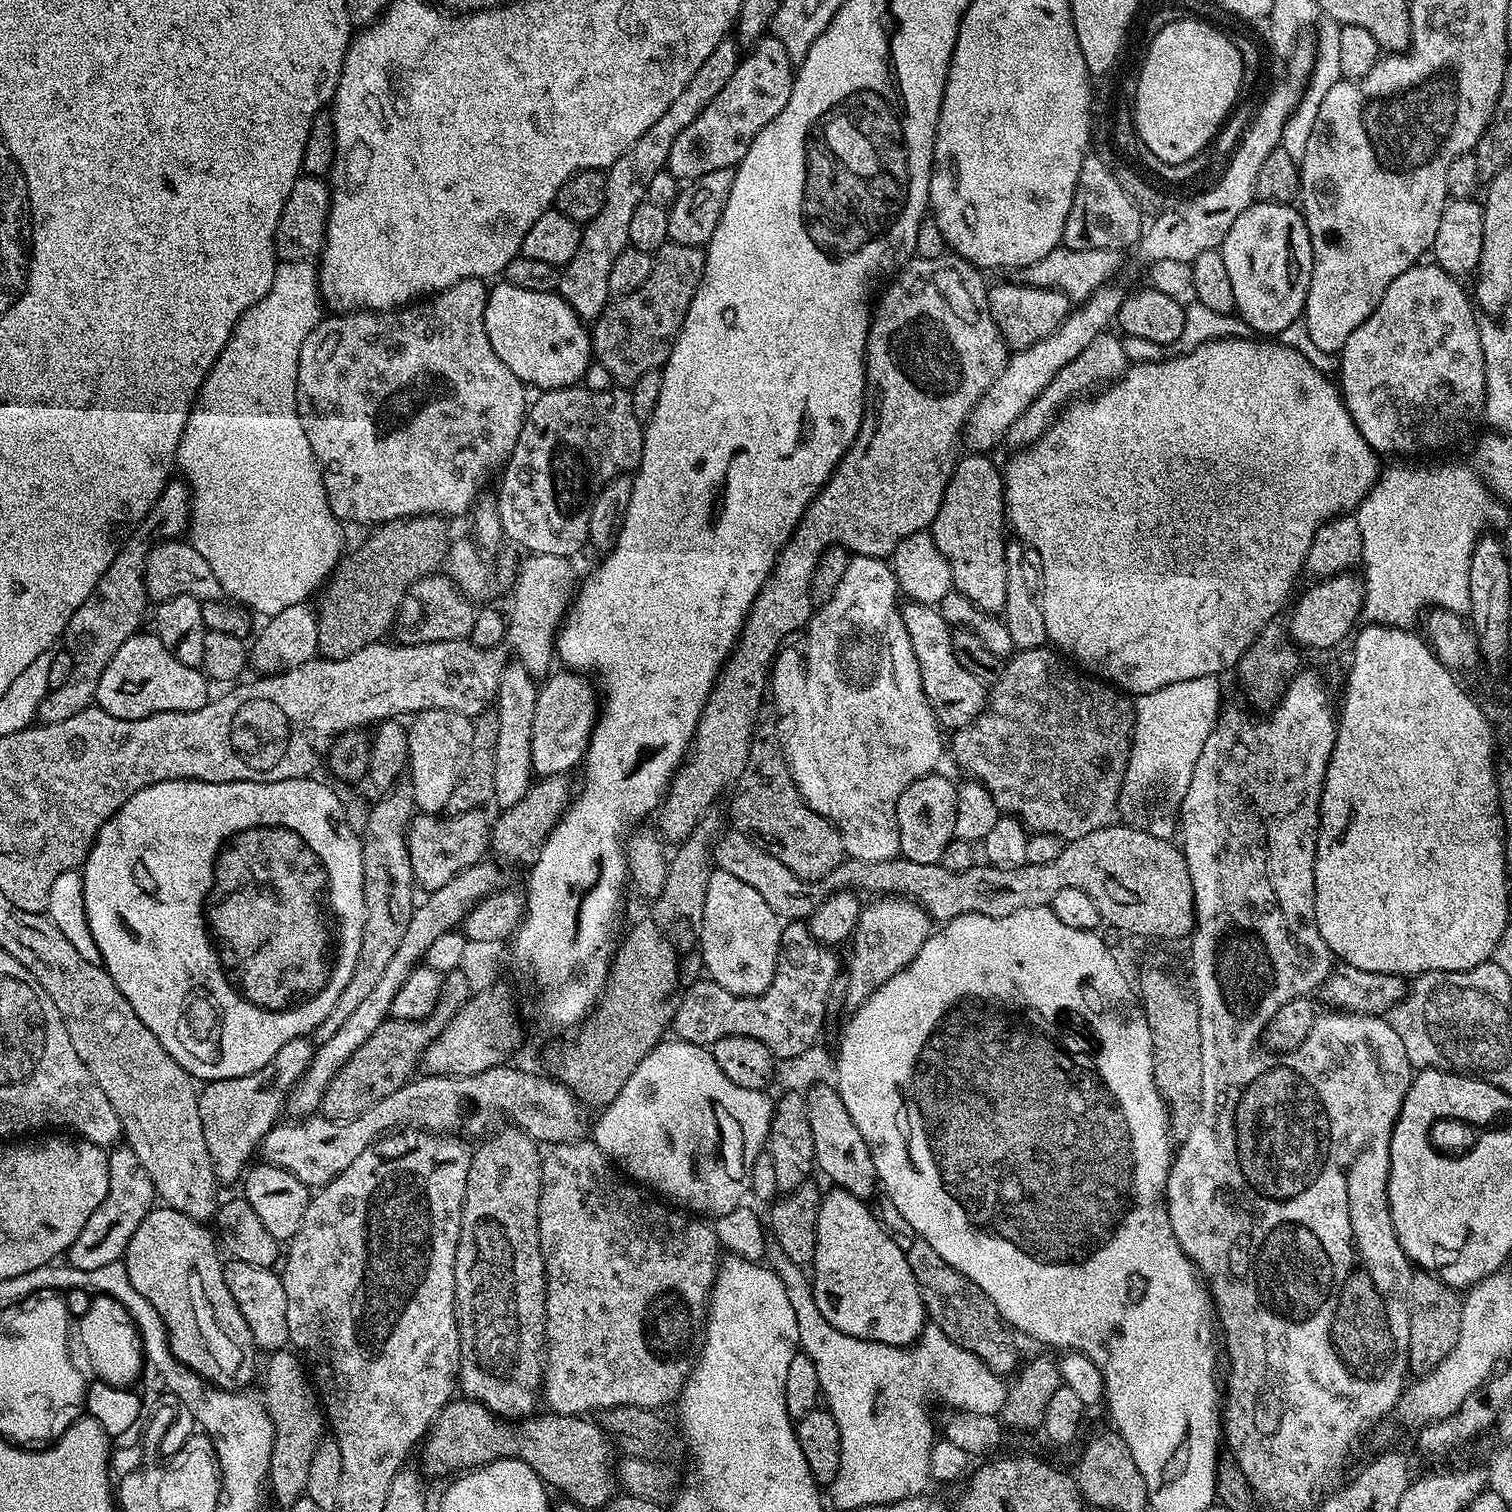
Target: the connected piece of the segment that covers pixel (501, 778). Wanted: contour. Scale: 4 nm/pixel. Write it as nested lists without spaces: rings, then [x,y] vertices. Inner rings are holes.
[[[519,662],[505,663],[504,671],[500,673],[500,685],[496,691],[496,698],[494,701],[494,711],[498,714],[498,746],[494,750],[494,800],[501,809],[506,809],[514,806],[516,802],[521,801],[522,796],[526,794],[529,787],[534,781],[534,773],[532,771],[532,759],[530,758],[530,734],[534,734],[534,706],[536,705],[536,693],[538,691],[537,681],[534,679],[532,673],[526,670],[526,666]]]

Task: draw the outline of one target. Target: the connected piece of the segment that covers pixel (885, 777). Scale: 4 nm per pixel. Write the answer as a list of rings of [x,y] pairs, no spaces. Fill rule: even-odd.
[[[853,555],[848,561],[846,572],[842,574],[842,582],[830,594],[825,604],[819,605],[813,611],[811,620],[806,625],[806,635],[803,639],[808,644],[808,665],[812,668],[812,700],[814,710],[818,714],[820,726],[822,726],[822,743],[820,744],[820,764],[824,764],[824,776],[828,776],[828,784],[832,788],[832,800],[836,800],[836,820],[834,821],[840,837],[844,843],[844,851],[851,859],[869,860],[877,864],[883,860],[894,860],[900,856],[900,843],[898,842],[898,798],[918,778],[929,775],[932,768],[940,760],[940,751],[945,751],[946,744],[940,741],[940,725],[926,694],[922,690],[922,678],[918,670],[918,658],[914,658],[914,646],[910,646],[910,634],[906,634],[906,626],[902,622],[900,613],[901,601],[896,601],[898,589],[896,587],[896,576],[892,572],[889,561],[879,556]]]

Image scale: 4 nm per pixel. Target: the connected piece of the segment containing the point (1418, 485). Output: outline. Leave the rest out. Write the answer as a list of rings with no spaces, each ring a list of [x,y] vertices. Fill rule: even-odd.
[[[1475,467],[1392,468],[1389,472],[1387,469],[1354,512],[1358,530],[1362,530],[1363,615],[1377,624],[1411,629],[1420,611],[1421,616],[1425,610],[1433,608],[1467,613],[1470,606],[1470,558],[1474,546],[1495,520],[1500,526],[1509,523],[1507,511],[1509,509],[1488,491],[1488,485],[1481,480]]]

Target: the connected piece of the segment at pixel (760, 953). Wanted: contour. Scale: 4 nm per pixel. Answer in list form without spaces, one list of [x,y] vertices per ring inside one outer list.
[[[710,872],[698,953],[715,987],[730,990],[735,996],[757,996],[766,991],[778,966],[781,927],[780,917],[766,906],[754,886],[746,886],[746,882],[734,878],[734,874]]]

